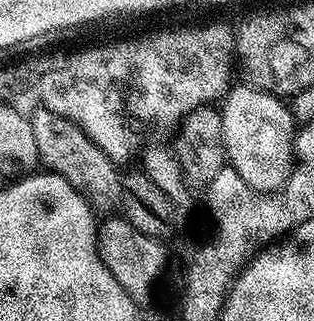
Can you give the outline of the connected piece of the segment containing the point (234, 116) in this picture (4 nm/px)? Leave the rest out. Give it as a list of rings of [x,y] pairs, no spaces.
[[[239,84],[228,91],[226,98],[222,101],[220,114],[222,116],[223,147],[226,149],[228,165],[234,168],[251,190],[259,193],[279,190],[287,182],[295,159],[295,121],[290,107],[274,94],[246,84]]]

